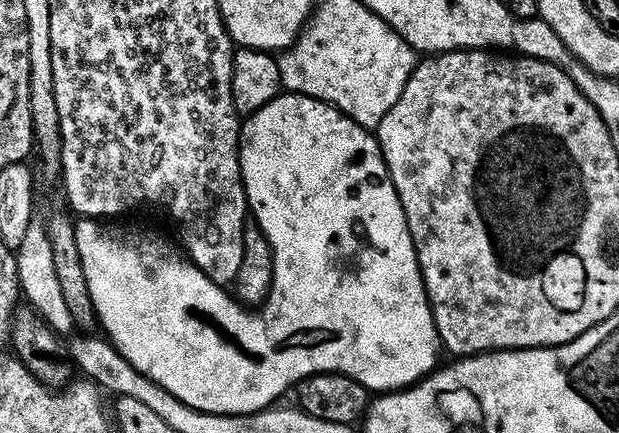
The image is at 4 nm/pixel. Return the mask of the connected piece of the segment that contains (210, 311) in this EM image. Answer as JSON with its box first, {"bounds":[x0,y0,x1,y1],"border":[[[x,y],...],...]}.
{"bounds":[75,95,441,417],"border":[[[281,95],[277,99],[273,99],[265,107],[261,107],[261,111],[250,114],[242,122],[241,125],[241,160],[243,163],[243,185],[247,189],[247,208],[250,216],[253,218],[254,224],[263,230],[263,234],[267,236],[267,242],[271,245],[273,254],[273,280],[269,292],[265,297],[265,304],[258,311],[252,311],[250,308],[244,307],[224,286],[218,285],[215,281],[210,281],[200,269],[192,263],[186,256],[181,255],[178,248],[175,249],[167,241],[162,241],[159,237],[147,233],[144,237],[127,237],[127,233],[123,229],[114,229],[114,224],[104,223],[99,219],[83,219],[75,225],[75,234],[77,235],[77,251],[81,251],[81,263],[85,263],[85,279],[89,283],[89,295],[93,299],[93,307],[95,308],[95,316],[98,324],[103,324],[106,336],[109,338],[116,351],[123,356],[126,364],[132,365],[141,376],[147,380],[157,383],[161,387],[165,387],[165,391],[169,391],[169,395],[173,395],[181,403],[185,403],[190,409],[196,409],[202,413],[216,413],[219,417],[245,417],[252,413],[261,413],[265,409],[270,409],[276,404],[275,401],[282,395],[286,389],[294,390],[303,381],[317,376],[319,373],[342,373],[343,376],[353,379],[357,383],[361,383],[368,391],[375,395],[385,393],[398,393],[401,389],[409,389],[413,385],[424,381],[426,377],[430,377],[432,373],[440,368],[439,353],[441,354],[441,342],[439,332],[435,326],[435,316],[431,310],[431,300],[427,297],[427,289],[423,285],[423,266],[419,264],[419,252],[415,250],[415,234],[413,226],[409,220],[409,211],[401,203],[401,199],[397,195],[397,187],[393,183],[391,173],[387,170],[387,164],[383,158],[383,152],[379,146],[379,138],[374,132],[368,131],[360,127],[352,117],[347,117],[340,109],[335,109],[331,105],[326,105],[323,101],[318,101],[312,97],[300,97],[298,95]]]}

